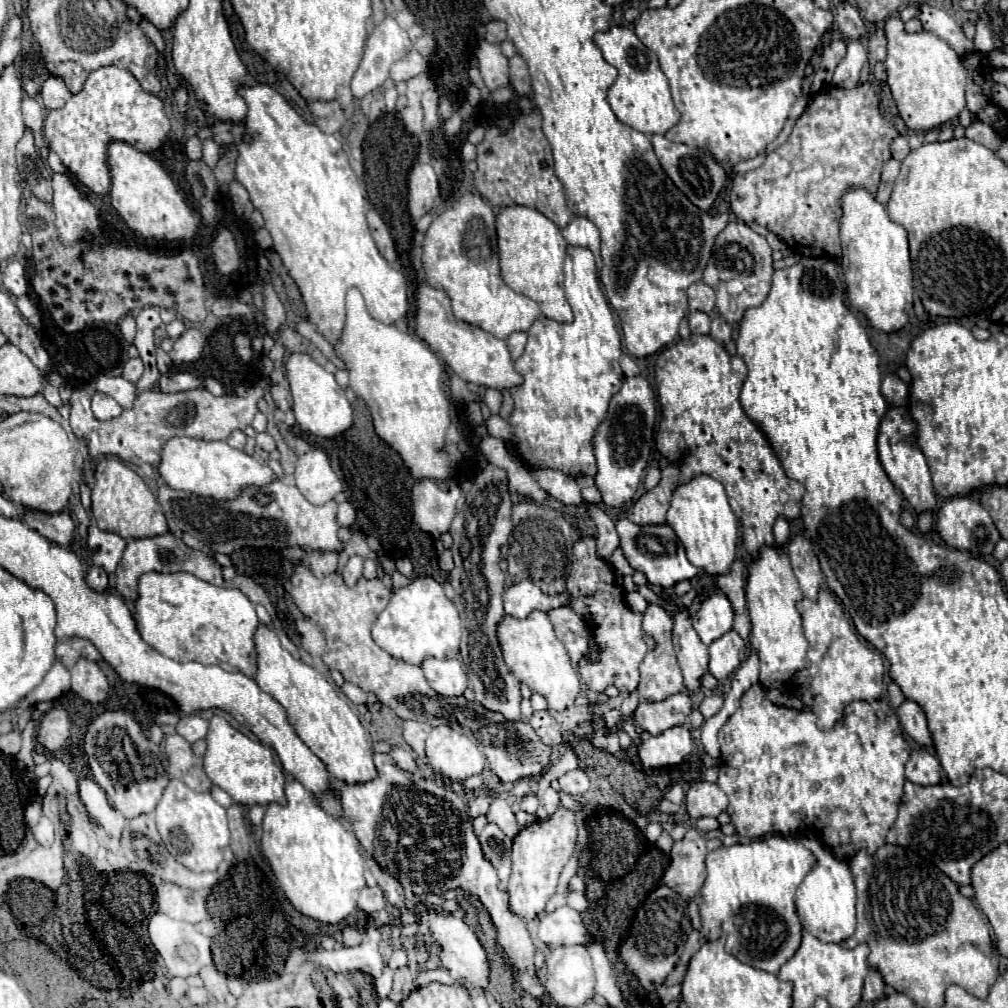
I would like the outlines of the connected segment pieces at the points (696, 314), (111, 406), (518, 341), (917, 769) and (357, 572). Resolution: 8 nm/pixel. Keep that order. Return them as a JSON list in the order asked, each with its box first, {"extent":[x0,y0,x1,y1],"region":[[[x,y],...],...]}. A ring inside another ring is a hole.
[{"extent":[688,311,710,333],"region":[[[692,311],[688,315],[688,323],[692,333],[710,333],[710,317],[702,311]]]},{"extent":[92,393,122,419],"region":[[[94,393],[92,397],[92,413],[96,419],[114,419],[122,413],[122,407],[104,393]]]},{"extent":[508,331,526,359],"region":[[[516,331],[516,333],[512,333],[512,335],[508,337],[508,349],[510,349],[510,353],[512,353],[514,359],[518,359],[518,357],[522,355],[524,347],[526,347],[526,333]]]},{"extent":[906,749,942,785],"region":[[[926,749],[912,751],[906,763],[906,779],[916,785],[936,785],[942,779],[942,769],[938,759]]]},{"extent":[342,555,364,587],"region":[[[352,555],[352,557],[348,559],[348,563],[346,563],[344,571],[342,571],[342,577],[344,577],[346,585],[352,587],[352,585],[362,577],[362,565],[364,565],[364,561],[362,561],[360,555]]]}]

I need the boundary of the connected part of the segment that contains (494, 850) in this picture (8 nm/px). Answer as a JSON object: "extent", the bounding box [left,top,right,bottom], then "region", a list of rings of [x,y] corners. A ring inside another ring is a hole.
{"extent":[480,823,512,889],"region":[[[488,823],[484,827],[484,831],[480,833],[480,843],[484,849],[486,859],[490,859],[490,863],[498,869],[498,877],[500,877],[500,887],[506,889],[508,885],[508,875],[510,875],[510,867],[512,867],[512,859],[510,859],[510,847],[512,847],[512,839],[508,839],[498,825]]]}

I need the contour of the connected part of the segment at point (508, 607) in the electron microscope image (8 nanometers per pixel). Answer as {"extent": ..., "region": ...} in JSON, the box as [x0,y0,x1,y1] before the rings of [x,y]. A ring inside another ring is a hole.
{"extent":[504,579,568,619],"region":[[[522,579],[520,583],[504,591],[504,611],[506,615],[516,619],[526,619],[536,609],[550,611],[556,607],[564,607],[566,603],[568,595],[544,595],[530,579]]]}

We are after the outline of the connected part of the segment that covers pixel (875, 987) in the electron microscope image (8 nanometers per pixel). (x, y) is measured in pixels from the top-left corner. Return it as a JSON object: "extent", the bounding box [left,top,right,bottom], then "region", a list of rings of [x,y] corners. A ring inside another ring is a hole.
{"extent":[862,967,886,1001],"region":[[[870,967],[868,975],[866,975],[866,981],[864,981],[864,989],[862,989],[862,999],[864,1001],[874,1001],[874,999],[884,995],[884,989],[886,989],[886,983],[884,983],[882,975],[874,967]]]}

